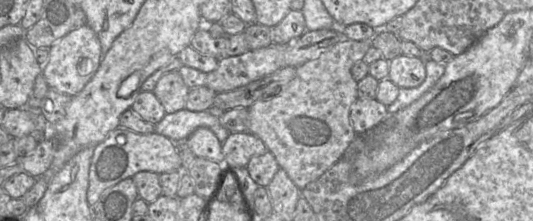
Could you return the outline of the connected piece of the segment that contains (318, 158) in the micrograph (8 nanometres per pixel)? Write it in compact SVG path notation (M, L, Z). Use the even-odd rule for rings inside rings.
M343 39L322 52L316 59L296 67L295 77L276 95L257 100L248 108L249 130L259 137L275 156L299 189L318 179L332 167L357 137L350 120L350 111L358 97L358 82L351 73L352 66L361 61L372 46L371 40Z

